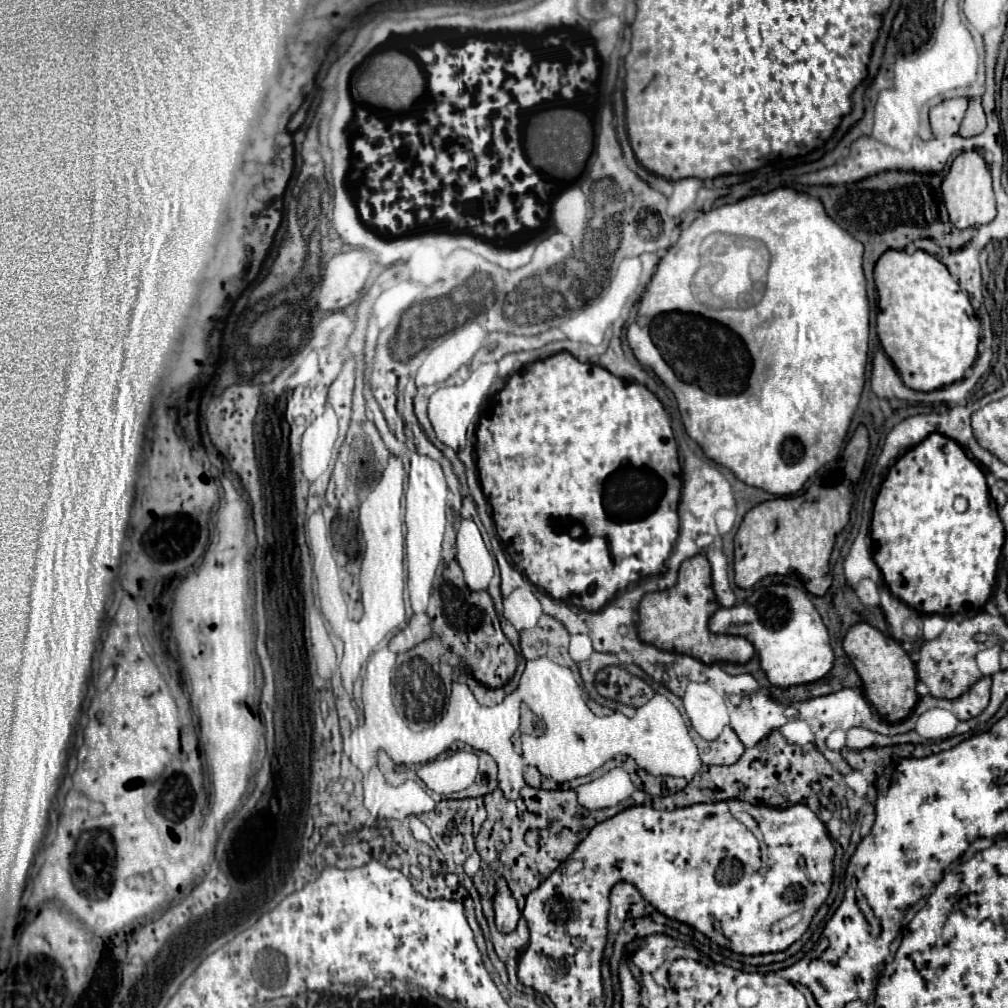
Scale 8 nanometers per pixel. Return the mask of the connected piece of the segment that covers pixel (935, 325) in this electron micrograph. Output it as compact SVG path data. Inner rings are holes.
M887 251L875 265L875 285L879 293L877 335L879 341L899 371L903 383L915 391L935 391L955 381L961 381L965 371L977 359L977 345L981 339L981 323L969 303L965 291L943 263L925 251Z

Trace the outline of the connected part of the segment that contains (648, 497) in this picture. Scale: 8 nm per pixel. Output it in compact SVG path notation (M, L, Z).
M557 353L553 357L525 365L489 401L489 407L479 421L477 471L479 471L483 493L489 495L493 521L503 541L505 553L511 557L517 569L525 571L531 583L543 587L551 597L587 611L599 611L609 599L625 591L631 583L649 575L665 573L665 561L679 535L677 505L681 497L681 465L679 465L679 449L673 437L669 415L665 413L661 401L645 385L627 383L599 365L577 361L571 353Z

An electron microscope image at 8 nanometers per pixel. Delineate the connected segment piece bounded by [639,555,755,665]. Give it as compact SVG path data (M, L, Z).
M695 555L683 561L679 569L679 581L667 591L647 593L639 603L639 639L647 645L669 653L683 653L699 659L705 665L713 663L747 663L753 657L753 645L745 637L711 633L707 623L719 609L715 593L711 589L711 565L705 555Z

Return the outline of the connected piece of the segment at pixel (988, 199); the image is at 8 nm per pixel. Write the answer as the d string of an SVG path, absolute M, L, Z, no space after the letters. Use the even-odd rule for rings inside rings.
M965 151L953 161L949 175L943 179L941 189L943 189L943 199L947 205L951 223L957 229L987 225L995 219L997 209L995 209L995 195L991 187L991 173L987 169L985 159L977 151Z

